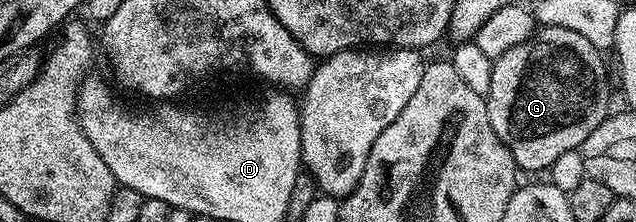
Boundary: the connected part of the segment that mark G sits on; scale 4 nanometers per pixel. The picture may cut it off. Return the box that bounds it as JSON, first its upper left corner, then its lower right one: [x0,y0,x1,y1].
[485,25,611,171]

